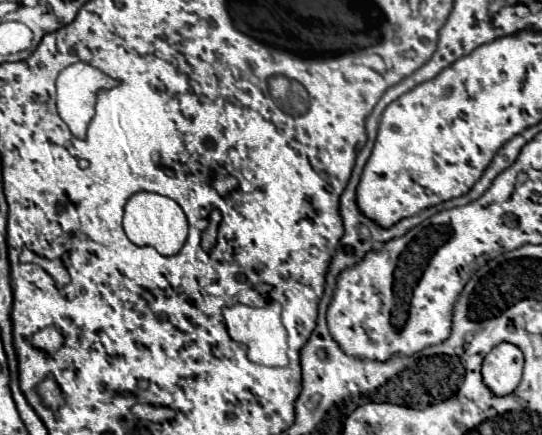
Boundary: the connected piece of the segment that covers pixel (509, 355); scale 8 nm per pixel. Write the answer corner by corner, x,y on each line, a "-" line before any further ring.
503,341
497,347
493,347
491,353
493,353
493,365
489,365
489,355
483,361
485,385
497,395
513,393
521,381
521,371
525,361
521,349
513,343

